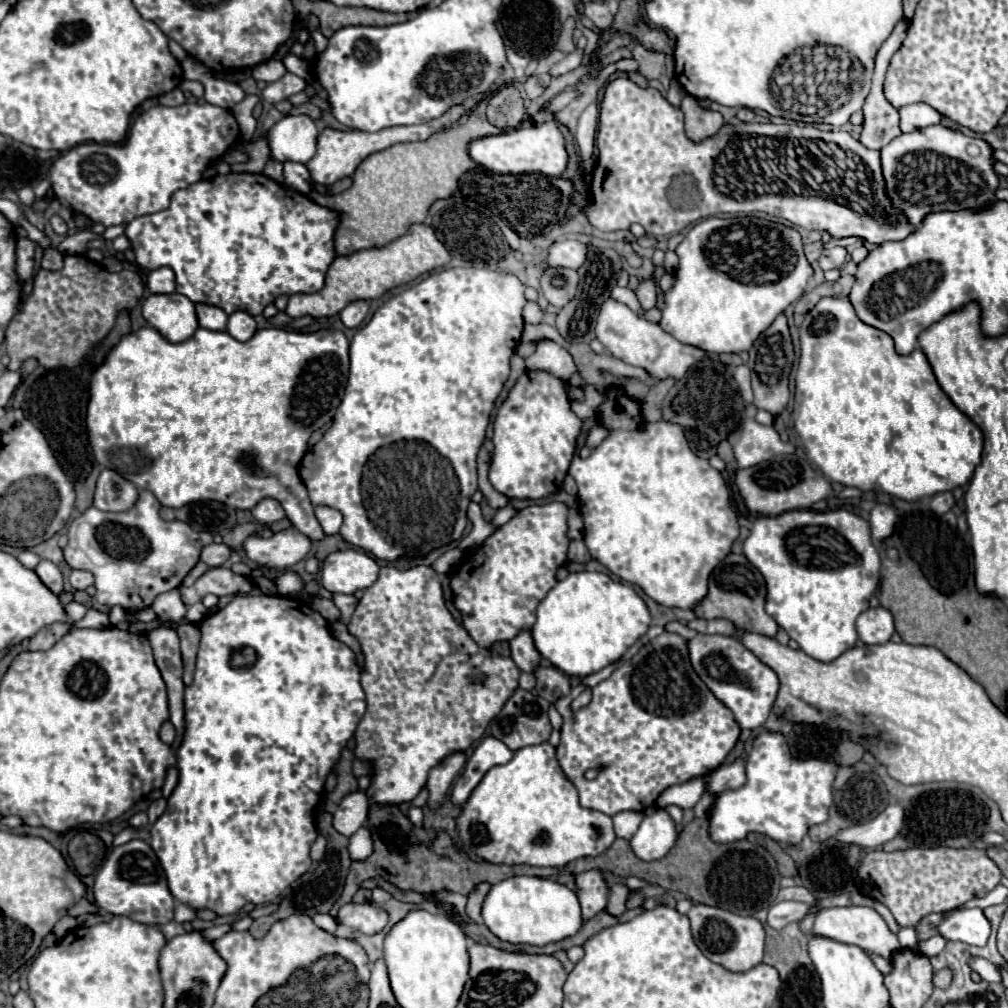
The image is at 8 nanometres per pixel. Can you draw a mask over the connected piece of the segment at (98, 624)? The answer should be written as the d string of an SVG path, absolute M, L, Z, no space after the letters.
M93 608L85 614L83 620L71 622L71 630L75 630L75 628L109 628L109 626L111 626L111 622L109 622L107 614L93 610Z

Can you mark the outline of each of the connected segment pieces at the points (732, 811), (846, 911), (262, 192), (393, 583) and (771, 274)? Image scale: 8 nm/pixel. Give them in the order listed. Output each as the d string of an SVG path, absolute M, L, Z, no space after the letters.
M761 732L753 740L753 748L747 756L747 782L741 788L725 790L713 810L711 810L711 838L719 844L737 842L747 836L747 832L759 832L775 842L785 842L789 846L797 846L803 836L807 834L809 826L821 824L829 818L829 806L833 804L833 780L837 776L839 766L831 760L819 760L819 758L795 758L791 756L789 744L783 734L779 732Z
M843 906L843 908L823 908L813 924L813 934L827 936L845 944L855 944L863 948L867 954L879 954L885 960L891 960L891 946L901 946L897 936L887 928L885 920L877 914L877 910L867 906Z
M225 174L199 180L171 196L167 210L145 214L127 224L125 236L131 240L137 264L147 270L159 266L173 268L177 276L177 292L185 294L191 302L207 302L223 308L227 314L245 310L251 316L263 312L263 308L281 294L319 292L323 288L325 272L335 260L333 232L339 216L311 202L307 196L281 186L265 174Z
M383 566L377 582L359 600L349 632L357 636L365 654L361 686L367 696L367 712L355 732L355 756L369 760L375 770L367 796L377 804L411 802L425 786L433 766L453 752L467 750L483 736L489 722L517 690L519 670L511 670L513 662L509 658L493 656L469 638L465 628L445 608L439 576L429 566L411 566L407 570Z
M705 218L697 222L677 246L679 268L675 286L665 294L665 310L659 326L683 344L697 346L705 352L743 352L749 350L755 338L795 300L799 300L813 276L813 268L805 258L801 234L785 224L757 218Z

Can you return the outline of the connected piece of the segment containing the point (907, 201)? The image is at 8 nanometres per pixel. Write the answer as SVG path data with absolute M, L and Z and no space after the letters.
M939 124L899 134L881 148L887 196L907 214L911 226L919 226L929 212L983 208L995 200L999 186L991 152L993 148L985 140L963 136L959 130L949 130Z

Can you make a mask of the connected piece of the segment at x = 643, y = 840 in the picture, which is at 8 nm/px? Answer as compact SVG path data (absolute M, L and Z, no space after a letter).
M657 808L651 814L645 814L639 830L631 838L631 848L641 860L659 860L663 858L677 840L677 826L673 818L663 810Z

